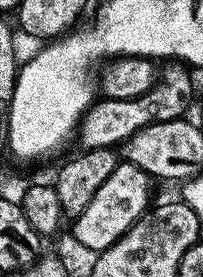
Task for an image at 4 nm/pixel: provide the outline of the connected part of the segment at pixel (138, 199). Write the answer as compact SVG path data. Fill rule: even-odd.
M120 162L113 174L105 178L101 190L93 194L93 202L89 202L89 206L85 206L85 210L74 217L76 242L81 247L88 248L91 254L104 252L109 246L113 246L113 242L120 240L143 217L152 203L151 184L153 185L152 177L145 170Z

